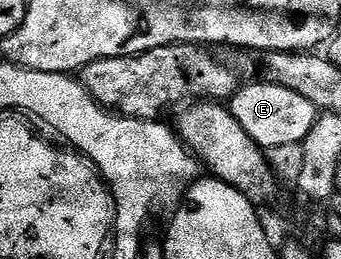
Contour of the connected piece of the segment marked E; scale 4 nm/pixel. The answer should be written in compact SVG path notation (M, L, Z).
M261 79L255 85L243 84L233 97L229 98L230 114L248 131L248 135L264 151L284 147L285 145L301 145L302 140L312 131L317 123L320 111L304 95L296 95L296 91L288 91L288 87L276 87Z

